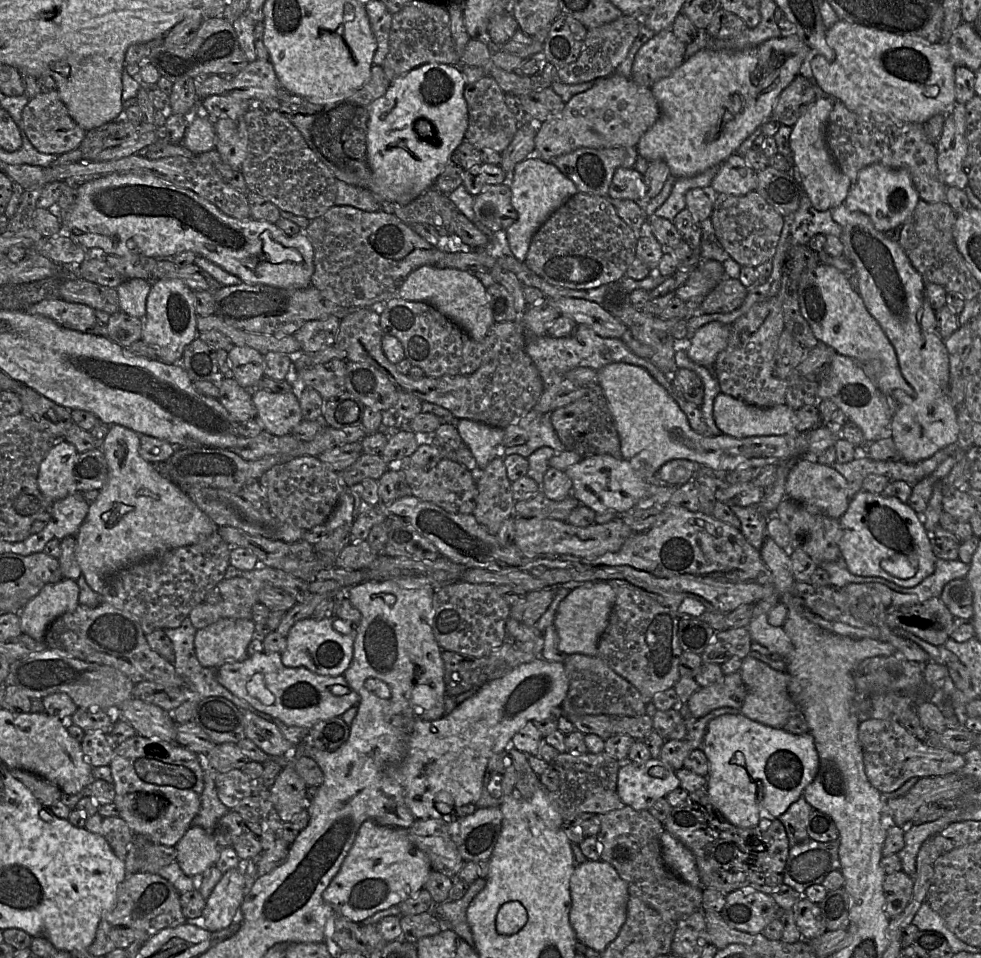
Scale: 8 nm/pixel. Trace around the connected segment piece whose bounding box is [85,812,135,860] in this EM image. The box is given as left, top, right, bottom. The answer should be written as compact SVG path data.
M98 812L86 819L85 829L104 837L116 856L122 860L135 836L119 816L103 817Z

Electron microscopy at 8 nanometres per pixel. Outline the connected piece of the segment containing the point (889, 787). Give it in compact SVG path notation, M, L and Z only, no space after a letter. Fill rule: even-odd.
M867 719L859 724L858 737L863 750L865 773L882 794L892 793L909 779L941 776L958 772L965 765L962 754L927 745L892 720Z

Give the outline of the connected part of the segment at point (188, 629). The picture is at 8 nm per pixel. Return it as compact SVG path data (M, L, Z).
M188 617L179 627L164 630L173 644L175 655L173 666L177 674L184 679L187 689L199 697L224 697L239 709L246 709L262 718L261 712L217 681L217 668L203 667L200 664L194 648L196 631Z

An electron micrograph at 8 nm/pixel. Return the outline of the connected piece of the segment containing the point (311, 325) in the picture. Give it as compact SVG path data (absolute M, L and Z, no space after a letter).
M329 316L321 320L305 322L292 336L300 345L301 352L316 352L334 345L340 319Z

